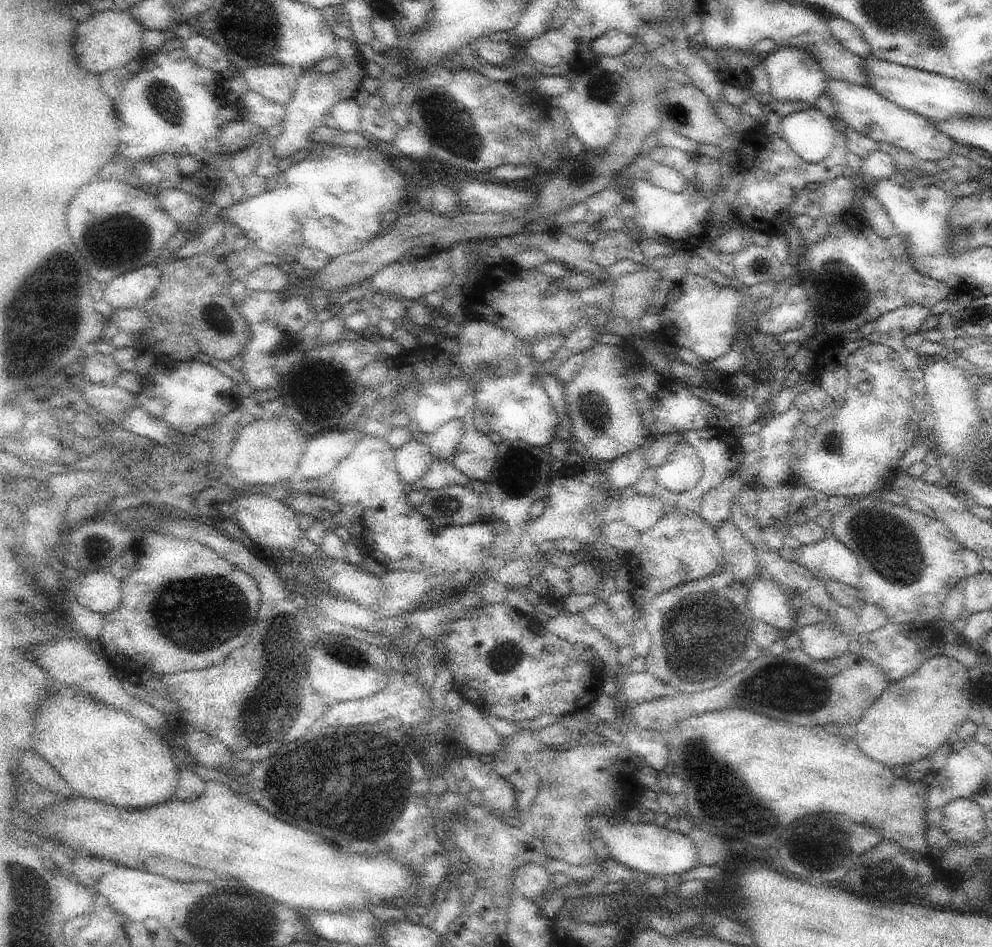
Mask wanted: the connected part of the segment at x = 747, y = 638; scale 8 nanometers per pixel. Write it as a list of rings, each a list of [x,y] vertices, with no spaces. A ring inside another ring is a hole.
[[[732,518],[719,526],[717,535],[725,552],[721,571],[656,595],[643,610],[651,636],[646,672],[686,694],[714,688],[765,653],[752,638],[754,620],[747,605],[749,586],[760,577],[755,548]]]

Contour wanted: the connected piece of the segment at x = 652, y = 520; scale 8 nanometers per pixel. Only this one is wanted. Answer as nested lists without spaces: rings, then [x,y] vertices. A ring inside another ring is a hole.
[[[646,493],[630,494],[630,498],[626,495],[626,500],[622,502],[622,514],[624,520],[642,534],[660,521],[663,508],[658,501]]]

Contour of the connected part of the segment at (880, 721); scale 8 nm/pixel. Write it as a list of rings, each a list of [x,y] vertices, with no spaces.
[[[930,654],[923,658],[922,666],[910,676],[899,681],[890,681],[880,698],[864,713],[861,721],[854,726],[857,745],[868,758],[872,758],[884,766],[894,768],[910,765],[923,758],[935,757],[935,752],[943,744],[950,744],[951,738],[958,734],[960,726],[970,720],[971,679],[969,670],[953,657]]]

